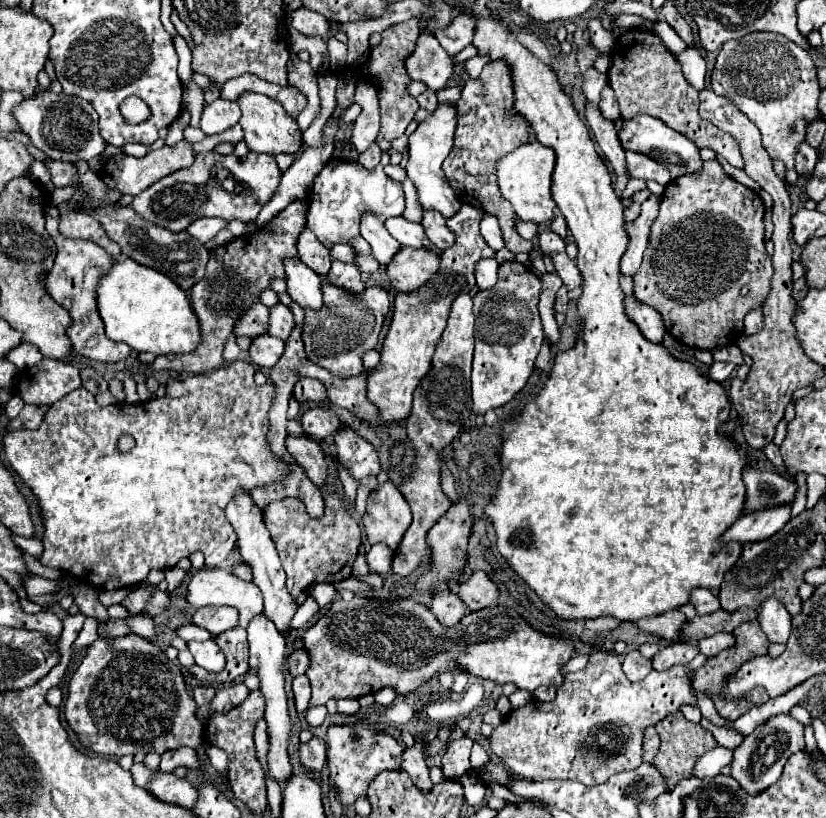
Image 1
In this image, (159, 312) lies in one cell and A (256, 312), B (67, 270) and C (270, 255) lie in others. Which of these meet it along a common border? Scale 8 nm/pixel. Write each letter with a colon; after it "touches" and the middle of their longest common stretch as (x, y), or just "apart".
A: apart
B: touches (100, 316)
C: touches (199, 331)

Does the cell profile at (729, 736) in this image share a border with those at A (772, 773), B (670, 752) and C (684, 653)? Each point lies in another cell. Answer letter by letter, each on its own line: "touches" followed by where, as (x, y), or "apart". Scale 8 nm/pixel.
A: touches (740, 744)
B: touches (708, 731)
C: apart

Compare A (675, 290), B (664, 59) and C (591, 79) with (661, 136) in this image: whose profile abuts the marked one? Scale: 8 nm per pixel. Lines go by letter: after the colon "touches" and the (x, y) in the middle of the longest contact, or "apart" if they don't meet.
A: touches (690, 173)
B: touches (666, 125)
C: apart

